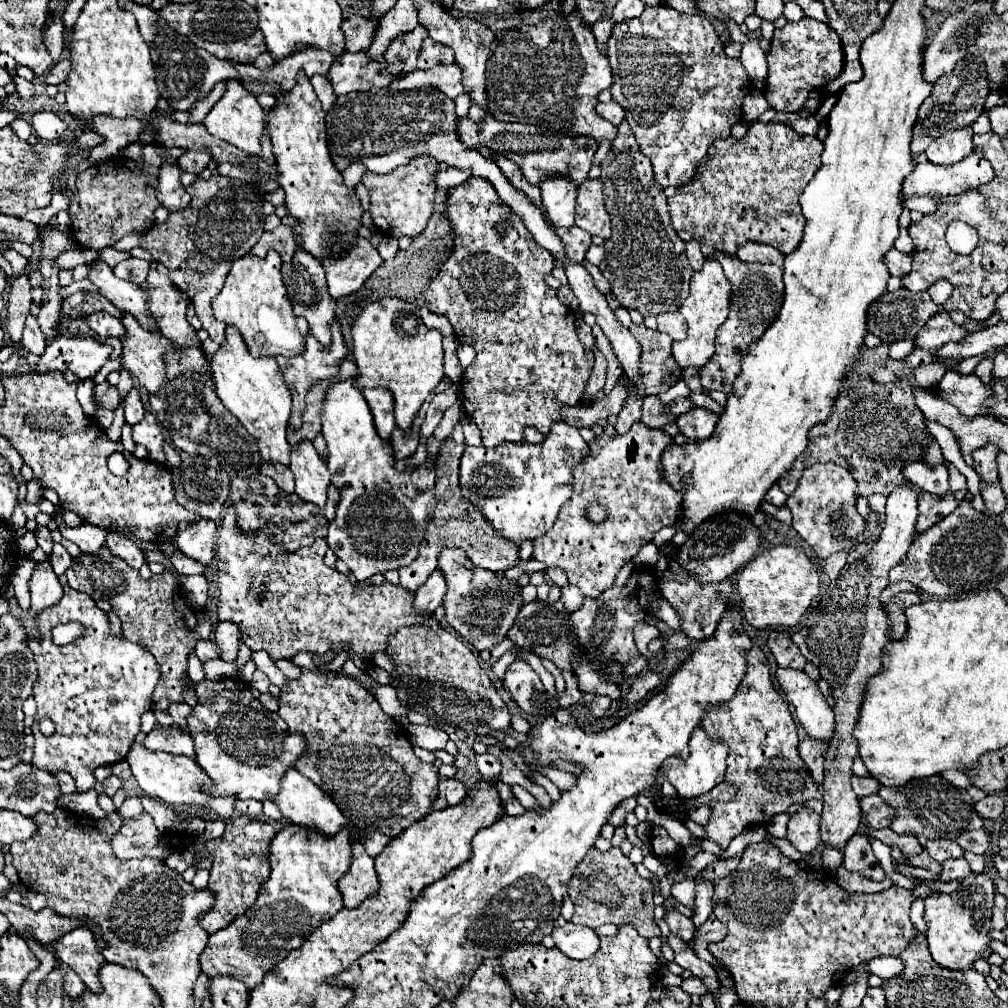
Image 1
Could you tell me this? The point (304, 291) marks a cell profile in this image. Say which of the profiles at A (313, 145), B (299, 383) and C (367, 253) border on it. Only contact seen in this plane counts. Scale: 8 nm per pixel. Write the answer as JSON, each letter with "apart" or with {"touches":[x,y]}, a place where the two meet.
{"A":{"touches":[311,254]},"B":{"touches":[330,336]},"C":{"touches":[327,283]}}

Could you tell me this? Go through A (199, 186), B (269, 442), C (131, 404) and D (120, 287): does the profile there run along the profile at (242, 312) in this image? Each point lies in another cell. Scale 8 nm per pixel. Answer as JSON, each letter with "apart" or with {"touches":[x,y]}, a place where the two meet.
{"A":{"touches":[221,289]},"B":{"touches":[247,345]},"C":"apart","D":"apart"}

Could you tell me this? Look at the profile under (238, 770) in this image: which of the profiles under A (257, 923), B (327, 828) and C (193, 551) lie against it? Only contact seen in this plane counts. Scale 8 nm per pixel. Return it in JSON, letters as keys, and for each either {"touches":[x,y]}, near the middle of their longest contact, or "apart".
{"A":"apart","B":{"touches":[280,781]},"C":"apart"}

